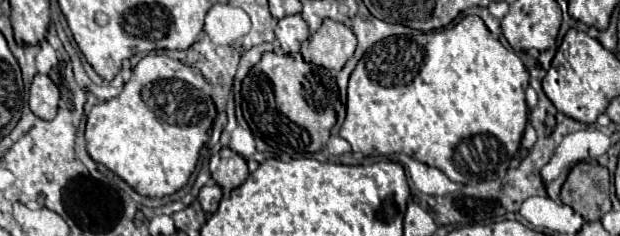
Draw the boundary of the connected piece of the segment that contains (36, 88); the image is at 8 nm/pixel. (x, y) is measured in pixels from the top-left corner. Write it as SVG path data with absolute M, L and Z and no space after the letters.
M37 73L29 89L31 111L41 119L53 119L57 113L57 103L59 103L57 85L47 75Z

